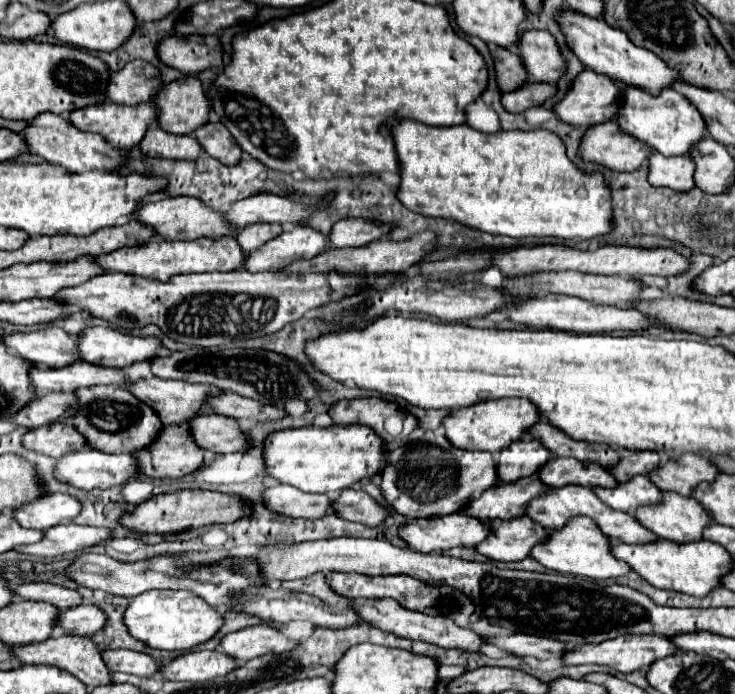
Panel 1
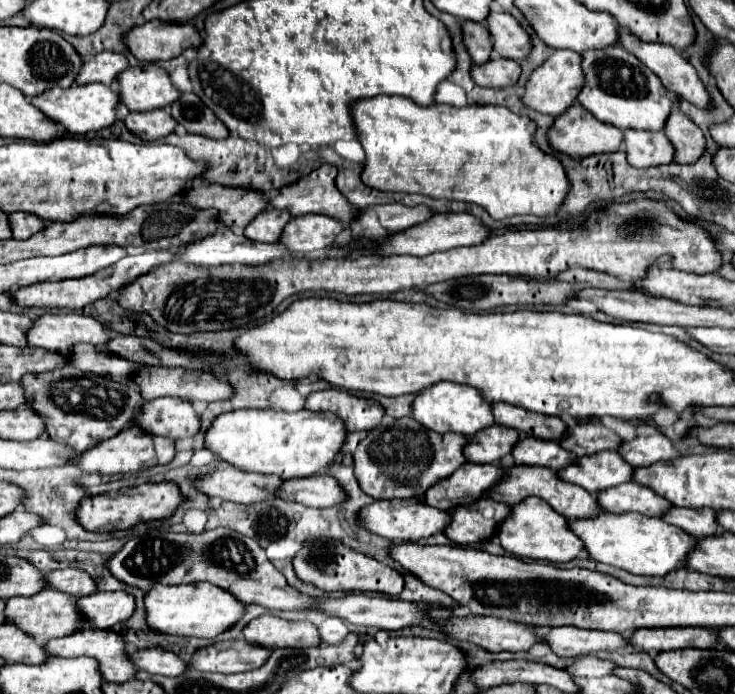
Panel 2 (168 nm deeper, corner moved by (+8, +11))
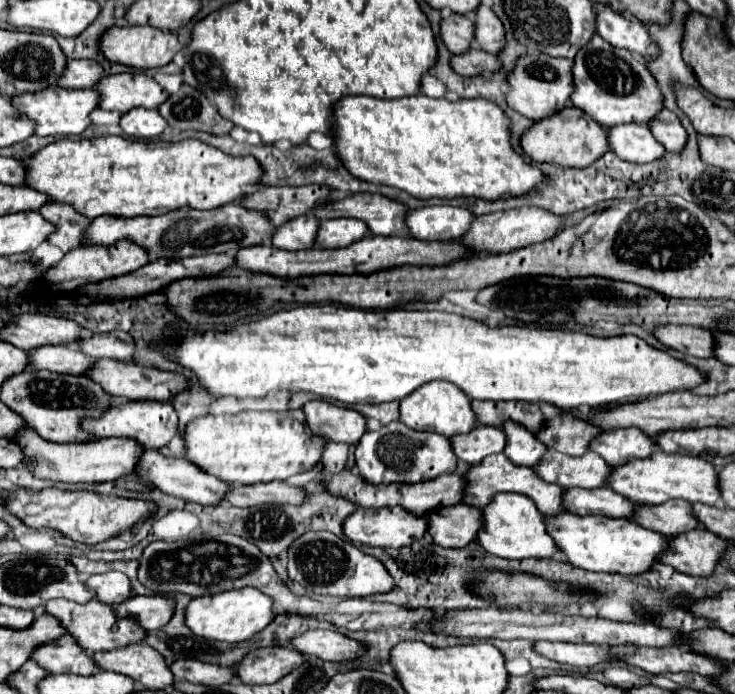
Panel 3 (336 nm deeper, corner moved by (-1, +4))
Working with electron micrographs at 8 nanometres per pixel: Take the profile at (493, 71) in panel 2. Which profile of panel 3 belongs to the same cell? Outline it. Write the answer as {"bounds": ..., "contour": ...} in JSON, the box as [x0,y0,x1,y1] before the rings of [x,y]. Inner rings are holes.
{"bounds":[450,48,500,76],"contour":[[[468,48],[462,54],[454,54],[450,64],[454,72],[458,72],[460,76],[474,76],[474,74],[490,76],[500,68],[500,60],[488,52],[482,52],[480,48]]]}

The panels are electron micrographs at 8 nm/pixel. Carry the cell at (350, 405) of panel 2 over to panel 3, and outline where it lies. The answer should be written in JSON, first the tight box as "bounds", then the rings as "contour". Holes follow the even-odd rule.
{"bounds":[302,400,366,444],"contour":[[[312,400],[302,406],[306,422],[314,436],[330,442],[356,444],[366,432],[366,418],[354,410],[340,408],[326,400]]]}

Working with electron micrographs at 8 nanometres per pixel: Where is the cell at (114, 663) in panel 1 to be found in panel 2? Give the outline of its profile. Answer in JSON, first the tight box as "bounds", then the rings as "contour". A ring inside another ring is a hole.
{"bounds":[129,649,187,677],"contour":[[[139,649],[129,655],[133,665],[141,671],[147,671],[151,675],[169,675],[177,677],[187,669],[187,661],[177,657],[173,651],[167,649]]]}

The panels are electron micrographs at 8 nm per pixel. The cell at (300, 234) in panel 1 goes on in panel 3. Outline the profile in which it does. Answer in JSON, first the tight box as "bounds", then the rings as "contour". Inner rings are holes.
{"bounds":[316,218,368,248],"contour":[[[332,218],[328,222],[322,222],[316,236],[316,244],[322,248],[344,248],[364,238],[366,234],[368,234],[368,226],[362,220]]]}

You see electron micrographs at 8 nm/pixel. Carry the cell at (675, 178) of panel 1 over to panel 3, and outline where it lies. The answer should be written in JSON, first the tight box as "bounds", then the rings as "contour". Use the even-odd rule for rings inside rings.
{"bounds":[608,122,664,164],"contour":[[[640,122],[618,124],[608,128],[608,144],[616,156],[638,164],[658,160],[658,156],[664,154],[662,144],[658,144],[648,126]]]}

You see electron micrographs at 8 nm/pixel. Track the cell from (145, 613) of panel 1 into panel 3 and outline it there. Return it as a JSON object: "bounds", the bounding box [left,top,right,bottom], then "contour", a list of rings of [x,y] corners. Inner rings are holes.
{"bounds":[186,588,276,642],"contour":[[[238,588],[212,596],[194,598],[186,610],[186,626],[202,638],[208,640],[226,640],[226,642],[242,642],[264,630],[274,618],[276,612],[272,608],[274,600],[262,594],[258,588]]]}

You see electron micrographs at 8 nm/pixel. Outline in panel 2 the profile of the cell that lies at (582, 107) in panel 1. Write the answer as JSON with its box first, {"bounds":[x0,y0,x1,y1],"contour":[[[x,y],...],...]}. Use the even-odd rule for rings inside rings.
{"bounds":[523,51,585,117],"contour":[[[553,51],[549,59],[531,75],[527,83],[527,91],[523,95],[523,101],[527,107],[533,107],[535,111],[559,117],[563,115],[571,105],[577,103],[577,97],[585,85],[585,73],[581,69],[581,55],[573,51]]]}

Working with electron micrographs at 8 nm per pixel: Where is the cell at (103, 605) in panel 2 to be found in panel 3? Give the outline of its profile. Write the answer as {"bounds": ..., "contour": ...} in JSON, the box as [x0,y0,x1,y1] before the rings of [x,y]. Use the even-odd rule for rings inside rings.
{"bounds":[118,596,176,630],"contour":[[[134,596],[126,604],[118,604],[118,616],[134,616],[146,630],[158,630],[166,626],[174,614],[176,600],[172,596]]]}

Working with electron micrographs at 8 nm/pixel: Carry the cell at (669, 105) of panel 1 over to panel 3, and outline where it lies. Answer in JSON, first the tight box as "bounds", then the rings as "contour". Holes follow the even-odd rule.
{"bounds":[570,34,662,128],"contour":[[[598,34],[592,36],[592,40],[576,54],[572,70],[574,92],[570,96],[570,104],[588,112],[588,116],[592,116],[602,128],[626,122],[646,124],[662,108],[660,88],[646,68],[644,60],[630,50],[606,44]]]}

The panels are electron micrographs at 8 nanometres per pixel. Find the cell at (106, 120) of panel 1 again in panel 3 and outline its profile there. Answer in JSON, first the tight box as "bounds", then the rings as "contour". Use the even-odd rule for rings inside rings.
{"bounds":[10,88,98,136],"contour":[[[44,88],[38,92],[22,92],[12,96],[10,102],[20,114],[28,116],[36,124],[36,136],[78,136],[90,126],[90,112],[98,106],[98,92],[94,88]]]}

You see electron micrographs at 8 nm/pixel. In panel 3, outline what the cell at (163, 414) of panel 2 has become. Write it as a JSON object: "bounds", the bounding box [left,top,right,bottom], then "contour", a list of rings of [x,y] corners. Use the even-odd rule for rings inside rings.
{"bounds":[82,400,178,450],"contour":[[[150,400],[124,402],[118,406],[110,406],[98,420],[90,418],[82,422],[82,428],[94,438],[124,436],[124,438],[136,440],[142,448],[154,448],[154,450],[164,448],[172,440],[172,436],[176,434],[176,426],[178,426],[178,416],[174,408],[168,402],[150,402]]]}

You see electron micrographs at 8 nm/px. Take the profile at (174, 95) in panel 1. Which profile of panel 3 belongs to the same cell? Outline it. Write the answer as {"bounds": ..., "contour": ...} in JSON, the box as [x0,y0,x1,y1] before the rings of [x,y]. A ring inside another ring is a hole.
{"bounds":[98,74,168,112],"contour":[[[112,74],[98,80],[98,94],[100,102],[98,108],[102,110],[116,110],[128,112],[132,108],[158,108],[162,100],[166,100],[168,92],[146,74]]]}

